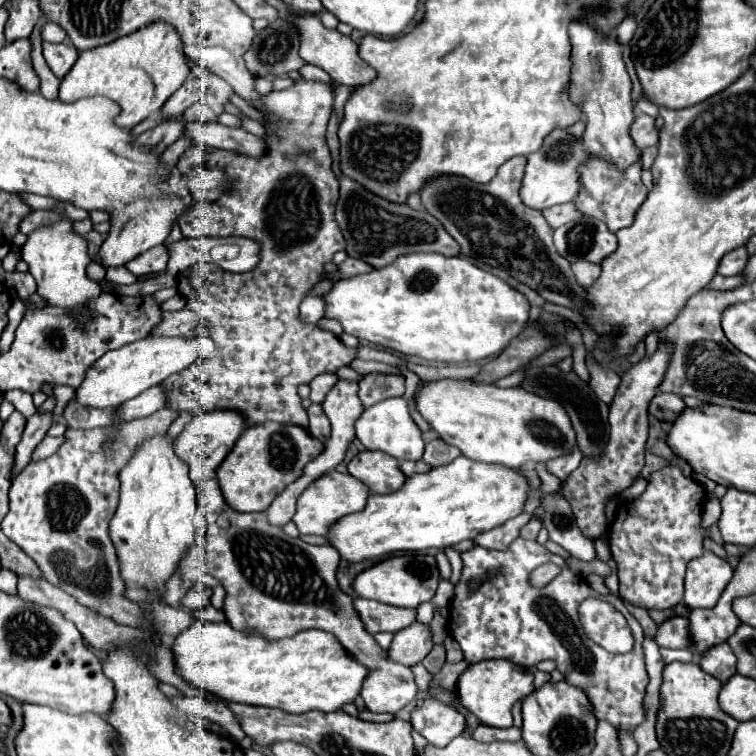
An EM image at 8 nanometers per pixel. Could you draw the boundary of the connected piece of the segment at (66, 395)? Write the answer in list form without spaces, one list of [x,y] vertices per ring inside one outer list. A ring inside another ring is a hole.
[[[56,385],[53,388],[53,394],[57,399],[55,408],[53,409],[54,423],[62,423],[62,411],[66,404],[74,396],[75,390],[66,385]]]

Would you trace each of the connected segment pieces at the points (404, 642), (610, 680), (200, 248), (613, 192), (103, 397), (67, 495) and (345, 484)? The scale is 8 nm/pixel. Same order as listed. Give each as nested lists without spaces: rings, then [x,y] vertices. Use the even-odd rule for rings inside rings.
[[[412,623],[412,627],[406,627],[404,631],[398,631],[392,639],[392,645],[388,649],[388,657],[402,665],[416,665],[420,663],[432,649],[432,631],[426,623]]]
[[[514,539],[510,543],[508,549],[504,551],[490,551],[484,547],[472,547],[470,551],[462,553],[462,577],[456,583],[454,589],[454,599],[450,603],[450,635],[458,641],[464,659],[472,665],[476,661],[484,661],[484,659],[492,659],[492,657],[504,657],[510,659],[512,663],[518,663],[522,667],[532,667],[538,661],[544,659],[552,659],[556,661],[558,671],[564,675],[566,683],[572,683],[574,687],[580,687],[584,693],[588,693],[590,703],[592,703],[592,713],[596,715],[596,719],[604,719],[608,723],[612,723],[618,731],[628,731],[634,733],[634,729],[646,721],[646,707],[644,707],[644,697],[646,697],[646,687],[648,687],[648,671],[646,671],[646,663],[644,663],[644,651],[642,651],[642,643],[644,643],[644,633],[640,623],[630,615],[630,611],[626,609],[624,601],[618,595],[600,595],[596,593],[586,579],[582,579],[580,575],[574,575],[562,557],[552,555],[550,551],[546,551],[544,545],[538,545],[536,541],[526,541],[526,539]],[[542,563],[556,563],[562,571],[560,575],[556,575],[550,585],[546,585],[544,589],[534,589],[528,585],[528,575],[532,573],[532,569],[536,569]],[[488,571],[496,571],[494,577],[488,577],[482,587],[478,591],[470,591],[468,589],[468,579],[472,579],[474,575],[486,575]],[[586,597],[598,597],[610,605],[614,605],[628,621],[628,627],[632,629],[634,635],[634,649],[630,653],[624,655],[612,655],[606,649],[602,649],[600,645],[596,645],[594,641],[590,641],[578,621],[578,605],[586,599]]]
[[[202,237],[202,239],[182,239],[178,243],[168,245],[168,253],[170,253],[168,273],[178,275],[178,273],[186,271],[188,267],[192,267],[194,263],[198,263],[198,261],[208,261],[210,263],[210,249],[214,245],[230,243],[230,241],[232,239]]]
[[[590,155],[590,161],[580,169],[582,189],[574,199],[576,207],[580,211],[584,211],[584,215],[588,215],[588,217],[602,219],[612,233],[628,227],[634,221],[636,209],[644,203],[644,199],[648,195],[648,189],[640,179],[640,171],[642,171],[642,163],[636,163],[626,173],[620,173],[620,171],[616,171],[616,167],[608,165],[606,161]]]
[[[152,335],[146,339],[138,339],[136,343],[128,343],[120,349],[104,353],[86,373],[86,379],[76,389],[76,399],[88,407],[116,407],[152,385],[162,383],[168,375],[174,375],[186,367],[190,367],[198,357],[208,357],[214,351],[214,343],[210,339],[198,337],[160,337]]]
[[[162,409],[146,419],[128,421],[124,423],[124,427],[118,429],[116,441],[110,447],[104,445],[106,433],[102,429],[94,431],[68,429],[66,443],[58,449],[58,453],[54,453],[44,461],[30,461],[28,467],[24,467],[24,471],[16,475],[10,487],[10,511],[2,521],[4,535],[16,541],[16,545],[20,545],[34,559],[34,563],[42,569],[48,583],[60,587],[62,591],[68,591],[68,595],[72,595],[78,603],[86,605],[88,609],[100,615],[108,615],[116,623],[130,627],[148,627],[162,633],[168,639],[180,635],[180,631],[184,631],[184,627],[190,627],[196,621],[196,617],[182,607],[170,607],[164,603],[160,605],[134,603],[124,595],[126,583],[124,579],[120,579],[120,561],[116,559],[116,547],[112,547],[112,539],[108,535],[108,523],[118,507],[118,487],[120,487],[118,471],[122,469],[122,465],[126,465],[138,443],[142,443],[154,433],[166,431],[176,417],[178,417],[176,411]]]
[[[330,471],[330,473],[322,475],[320,479],[312,481],[302,491],[302,495],[296,501],[296,513],[294,513],[292,521],[296,523],[296,527],[302,535],[328,535],[332,523],[338,523],[342,517],[346,517],[350,513],[360,513],[360,509],[364,509],[364,505],[366,505],[368,495],[370,495],[368,487],[364,487],[364,483],[360,483],[352,475]]]

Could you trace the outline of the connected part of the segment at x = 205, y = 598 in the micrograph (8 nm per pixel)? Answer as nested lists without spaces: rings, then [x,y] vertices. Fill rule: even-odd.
[[[194,585],[184,597],[182,597],[182,607],[190,609],[190,611],[198,611],[202,607],[206,607],[210,603],[212,597],[212,589],[206,585]]]

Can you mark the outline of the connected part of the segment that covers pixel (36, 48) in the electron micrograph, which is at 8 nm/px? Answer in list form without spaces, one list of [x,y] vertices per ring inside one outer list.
[[[38,24],[34,27],[30,40],[32,41],[32,64],[37,75],[40,77],[40,92],[47,99],[58,99],[60,80],[47,66],[42,54],[42,38]]]

